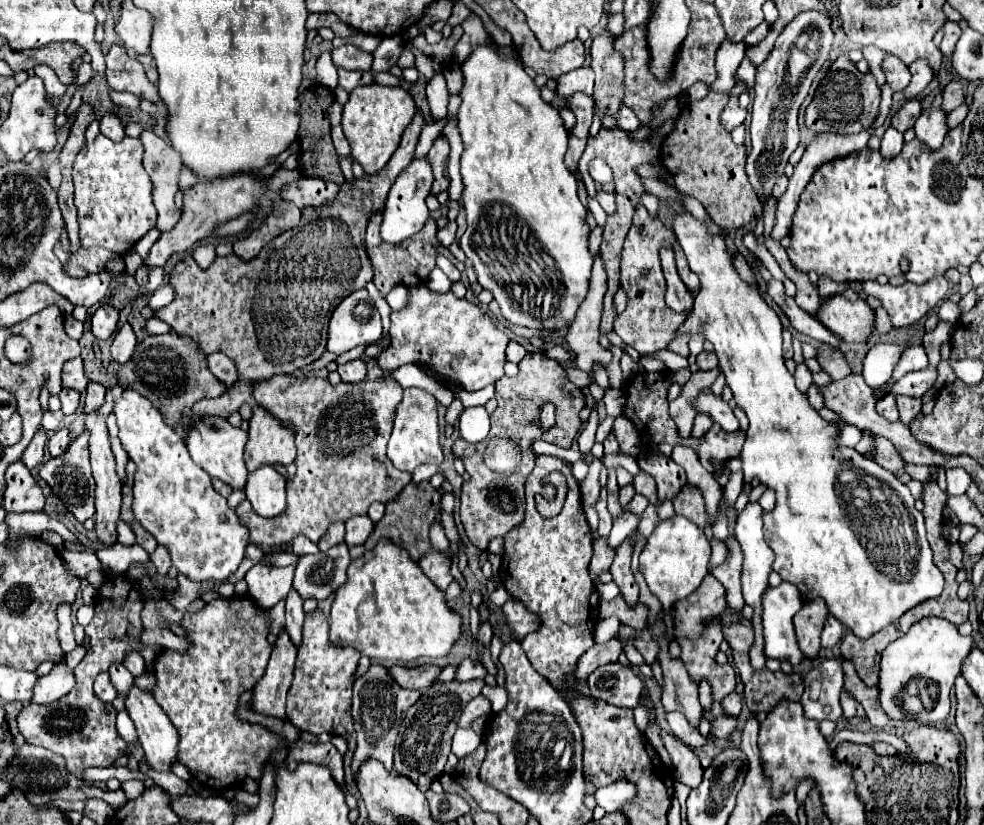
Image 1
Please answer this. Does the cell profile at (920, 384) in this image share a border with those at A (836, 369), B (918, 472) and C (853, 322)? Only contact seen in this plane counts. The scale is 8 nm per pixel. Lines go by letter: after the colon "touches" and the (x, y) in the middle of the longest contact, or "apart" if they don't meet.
A: apart
B: apart
C: apart

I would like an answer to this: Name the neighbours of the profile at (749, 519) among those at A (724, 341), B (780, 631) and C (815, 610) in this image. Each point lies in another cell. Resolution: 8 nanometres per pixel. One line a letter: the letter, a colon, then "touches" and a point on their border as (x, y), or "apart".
A: touches (766, 541)
B: touches (760, 619)
C: apart

